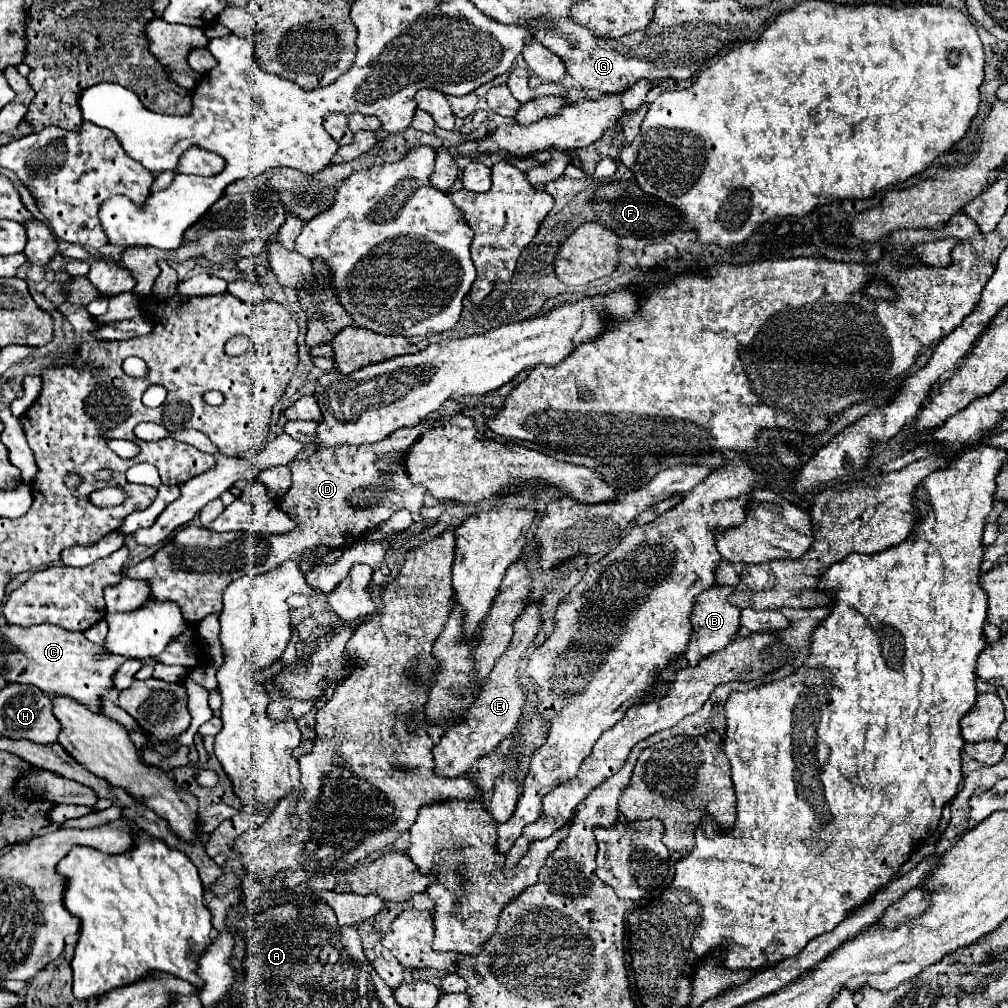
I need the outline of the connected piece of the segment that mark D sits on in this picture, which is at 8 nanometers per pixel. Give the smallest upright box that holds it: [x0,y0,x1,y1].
[128,424,428,670]

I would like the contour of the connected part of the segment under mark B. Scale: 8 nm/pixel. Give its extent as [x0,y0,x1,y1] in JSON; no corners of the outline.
[686,586,740,666]

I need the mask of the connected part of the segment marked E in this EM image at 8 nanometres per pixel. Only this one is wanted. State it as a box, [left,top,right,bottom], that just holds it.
[434,600,542,776]

